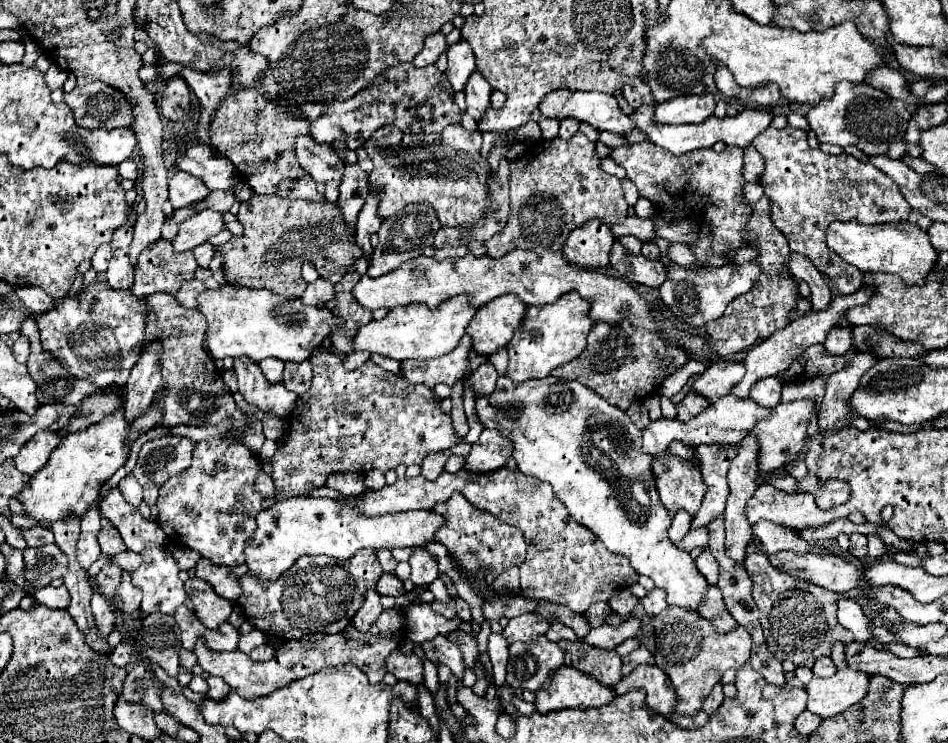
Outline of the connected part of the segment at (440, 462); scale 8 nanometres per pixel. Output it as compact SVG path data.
M451 449L451 451L441 451L441 453L431 453L429 457L425 457L425 461L423 461L423 465L421 465L421 469L423 469L421 475L423 475L427 481L435 481L435 479L443 473L443 467L445 467L445 463L447 463L447 459L449 459L451 455L455 455L455 449Z

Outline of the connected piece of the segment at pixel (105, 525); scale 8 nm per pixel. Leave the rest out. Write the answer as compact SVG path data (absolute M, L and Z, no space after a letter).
M105 517L101 519L101 531L99 531L99 545L103 553L109 555L117 555L121 551L125 551L125 543L121 541L121 535L117 533L117 529L113 525L109 525L109 521L105 521Z

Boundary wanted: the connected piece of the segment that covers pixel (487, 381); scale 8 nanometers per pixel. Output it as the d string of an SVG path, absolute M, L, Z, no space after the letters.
M481 363L479 369L475 369L471 373L471 379L473 379L473 389L475 389L475 397L479 395L489 395L493 389L495 389L495 381L497 381L499 373L497 369L493 367L493 363Z

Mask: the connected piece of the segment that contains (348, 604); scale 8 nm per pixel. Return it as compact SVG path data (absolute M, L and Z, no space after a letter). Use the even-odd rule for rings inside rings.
M363 549L347 561L331 557L301 557L301 561L275 583L259 583L255 577L243 575L239 579L241 597L233 605L241 607L247 621L269 637L281 641L317 641L325 635L341 633L351 623L351 617L363 605L365 593L375 589L381 575L381 563L371 549Z

